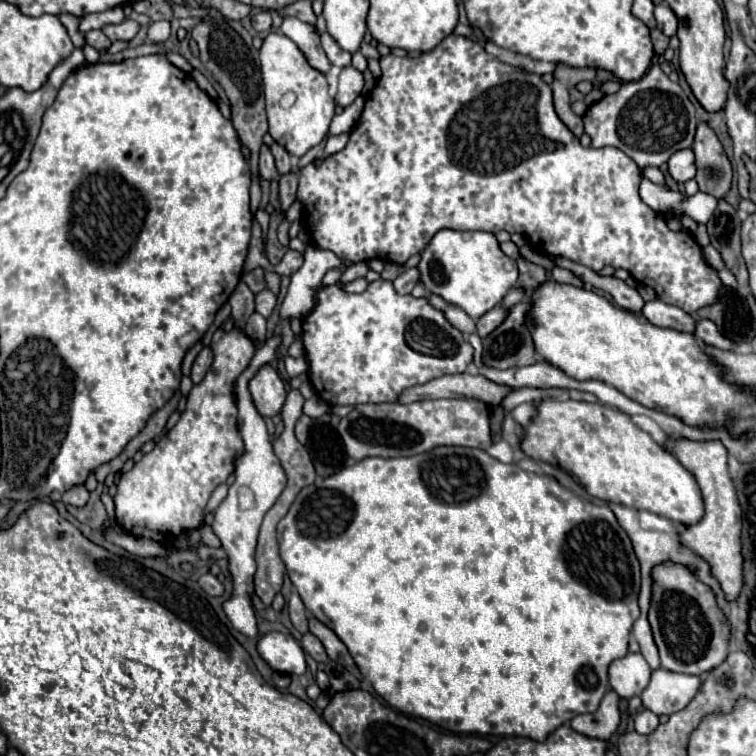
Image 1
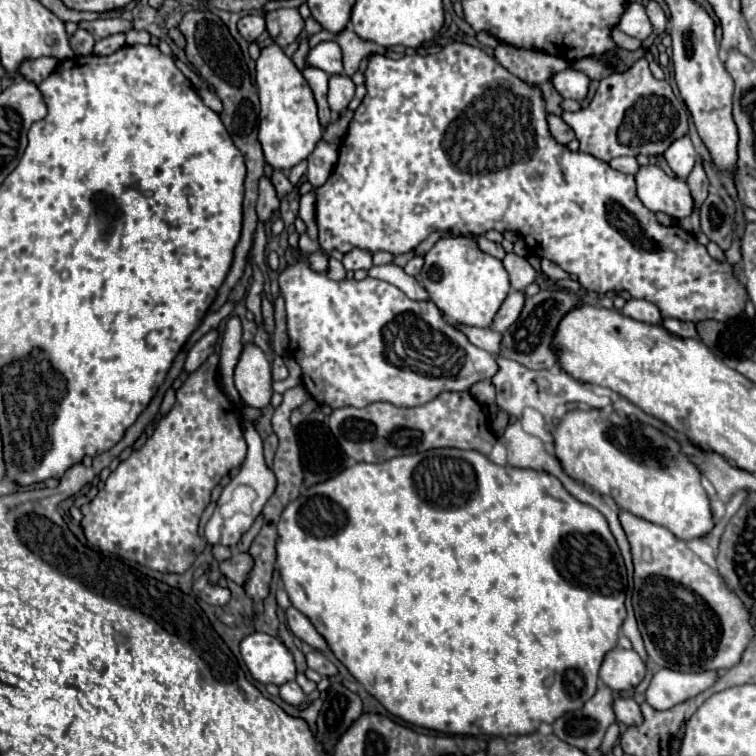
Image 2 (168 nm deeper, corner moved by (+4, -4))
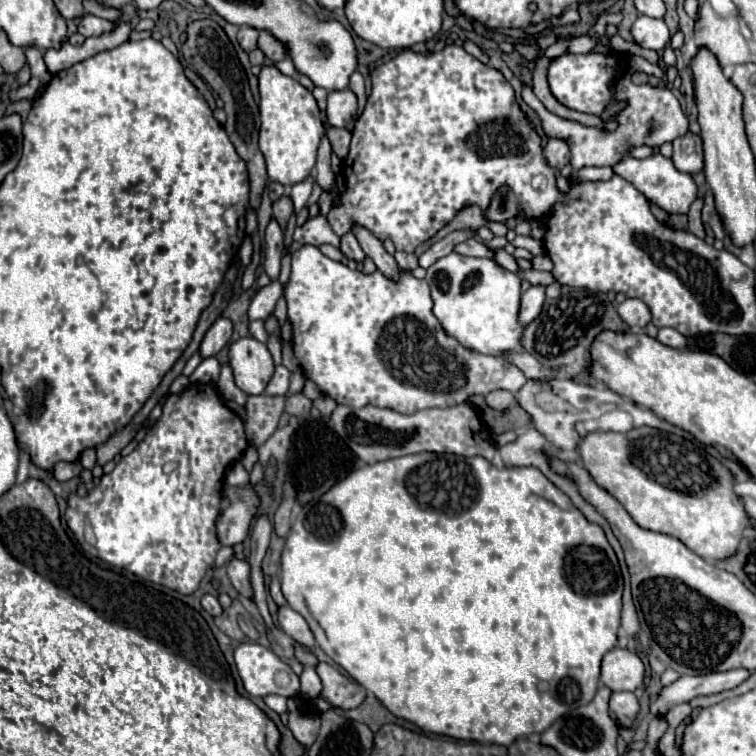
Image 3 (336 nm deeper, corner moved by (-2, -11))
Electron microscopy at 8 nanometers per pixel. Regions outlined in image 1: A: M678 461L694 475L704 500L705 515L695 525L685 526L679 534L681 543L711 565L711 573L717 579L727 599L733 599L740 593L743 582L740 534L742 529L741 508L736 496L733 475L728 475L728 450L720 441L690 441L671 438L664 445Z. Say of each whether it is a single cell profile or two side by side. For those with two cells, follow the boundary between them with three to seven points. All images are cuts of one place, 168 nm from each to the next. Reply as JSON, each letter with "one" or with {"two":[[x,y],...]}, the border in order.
{"A":"one"}

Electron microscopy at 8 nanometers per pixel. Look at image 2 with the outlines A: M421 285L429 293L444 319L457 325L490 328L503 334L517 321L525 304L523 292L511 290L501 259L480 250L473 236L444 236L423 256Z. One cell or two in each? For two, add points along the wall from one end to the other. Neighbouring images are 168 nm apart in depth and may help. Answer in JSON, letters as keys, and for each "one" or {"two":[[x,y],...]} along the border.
{"A":{"two":[[511,290],[505,296],[493,316],[490,327]]}}

